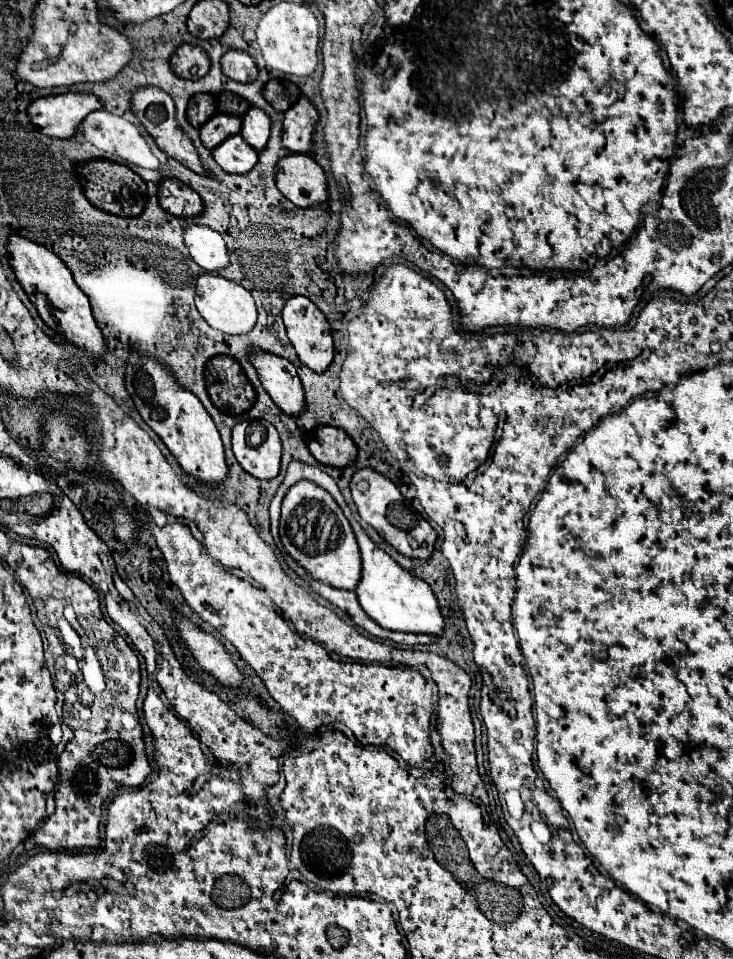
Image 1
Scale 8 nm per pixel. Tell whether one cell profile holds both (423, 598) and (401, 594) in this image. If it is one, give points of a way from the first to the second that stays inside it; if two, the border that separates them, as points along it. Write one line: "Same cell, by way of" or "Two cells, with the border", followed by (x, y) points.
Same cell, by way of (412, 598)

